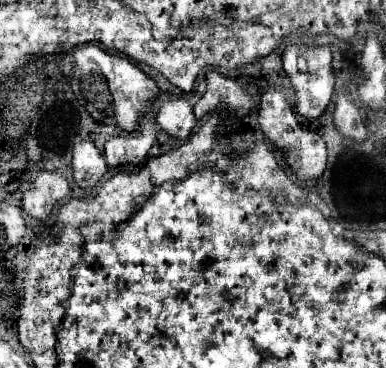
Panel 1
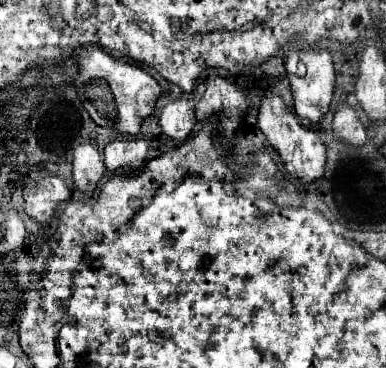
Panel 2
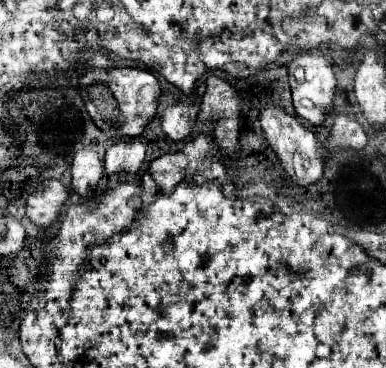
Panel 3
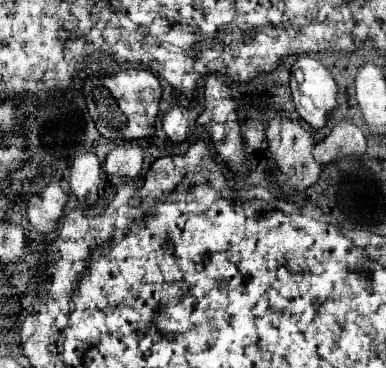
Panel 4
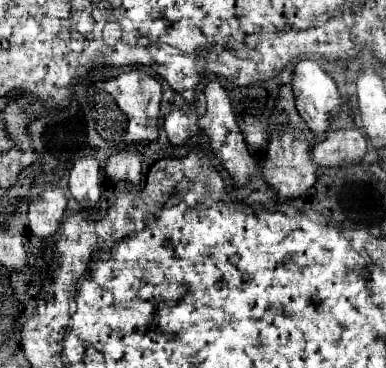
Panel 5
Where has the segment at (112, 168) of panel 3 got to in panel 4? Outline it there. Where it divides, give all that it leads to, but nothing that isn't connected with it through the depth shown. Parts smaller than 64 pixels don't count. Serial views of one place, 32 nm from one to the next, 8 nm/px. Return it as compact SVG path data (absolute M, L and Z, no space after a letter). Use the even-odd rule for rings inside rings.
M124 142L114 146L106 160L104 160L104 172L110 174L120 174L120 176L130 176L136 178L140 174L144 160L144 150L138 142Z

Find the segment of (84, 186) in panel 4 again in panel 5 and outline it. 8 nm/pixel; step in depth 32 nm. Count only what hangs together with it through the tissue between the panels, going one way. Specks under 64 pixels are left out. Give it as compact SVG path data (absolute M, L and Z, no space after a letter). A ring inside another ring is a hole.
M82 156L70 170L70 192L82 208L98 208L100 204L100 164L94 156Z

